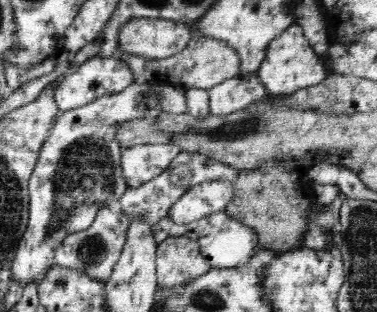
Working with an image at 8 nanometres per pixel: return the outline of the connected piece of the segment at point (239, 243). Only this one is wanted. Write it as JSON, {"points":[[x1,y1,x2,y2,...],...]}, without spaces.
{"points":[[225,211,209,214,191,224,175,224,170,217,165,217,159,221,159,224,152,227,152,231,157,246,168,238,182,236,197,242,200,253,206,258,211,268,230,269,245,265,261,251,255,230,229,217]]}

